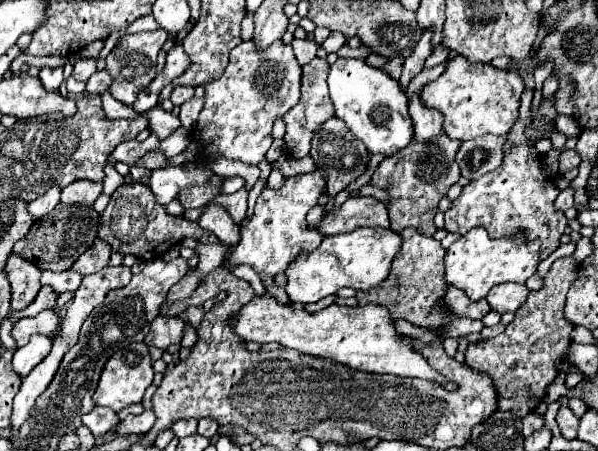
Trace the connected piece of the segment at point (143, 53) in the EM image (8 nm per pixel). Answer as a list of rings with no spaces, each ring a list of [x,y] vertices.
[[[155,29],[149,33],[135,33],[135,35],[123,35],[119,39],[119,43],[115,45],[115,49],[107,55],[107,73],[111,75],[113,83],[109,85],[109,93],[125,103],[125,105],[133,105],[139,91],[145,89],[145,85],[149,85],[155,77],[155,67],[157,67],[157,53],[161,51],[163,43],[167,41],[167,33],[163,29]]]

